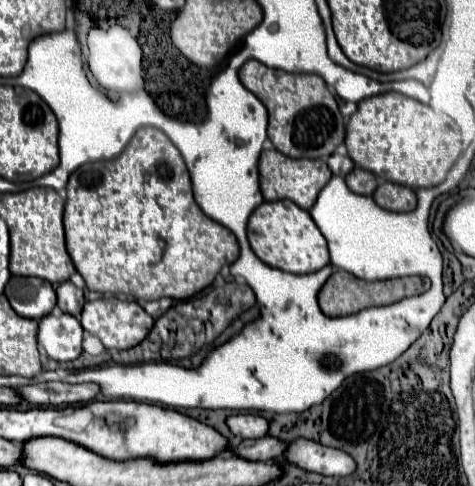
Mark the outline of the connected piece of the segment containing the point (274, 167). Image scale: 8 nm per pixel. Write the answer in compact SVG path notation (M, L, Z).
M267 149L261 153L259 159L259 183L261 193L265 201L277 201L277 199L291 199L301 209L311 209L319 191L325 187L325 183L331 179L331 171L325 161L321 159L289 159L277 149Z

